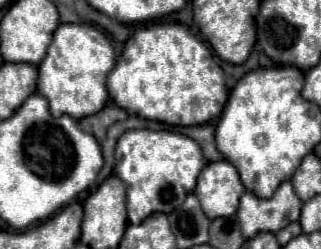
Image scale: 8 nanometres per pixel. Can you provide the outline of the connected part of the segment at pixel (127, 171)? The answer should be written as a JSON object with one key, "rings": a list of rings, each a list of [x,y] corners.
{"rings":[[[127,130],[115,146],[115,174],[127,188],[127,216],[131,224],[139,224],[153,212],[173,212],[189,192],[193,192],[197,176],[205,166],[199,144],[169,130]]]}

